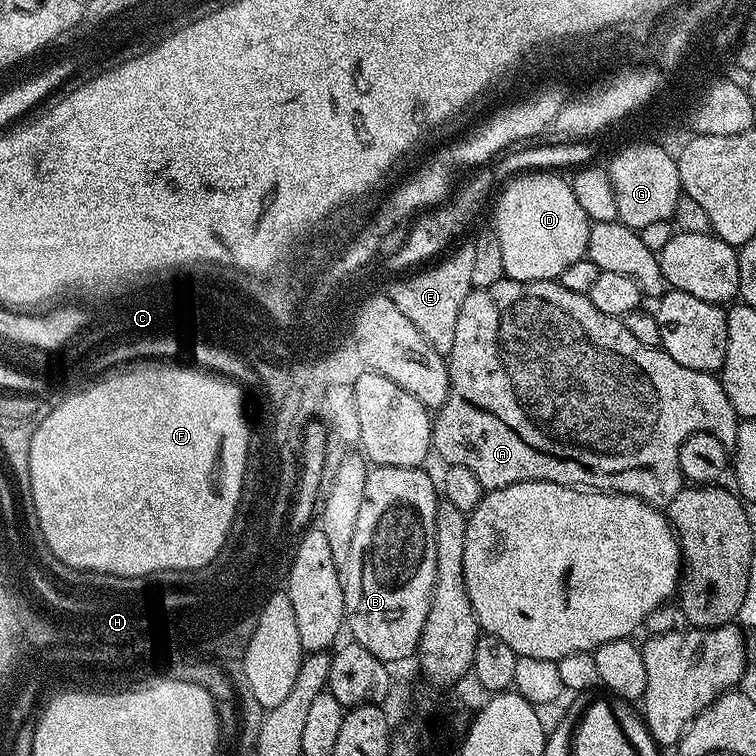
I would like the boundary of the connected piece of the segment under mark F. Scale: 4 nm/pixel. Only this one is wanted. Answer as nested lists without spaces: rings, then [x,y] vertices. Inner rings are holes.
[[[144,362],[139,366],[113,371],[101,378],[92,392],[76,396],[63,408],[53,407],[49,416],[38,426],[30,442],[26,488],[32,497],[32,511],[39,535],[46,542],[49,553],[66,566],[84,572],[103,572],[106,576],[130,577],[154,576],[157,572],[193,572],[213,561],[213,553],[224,536],[224,527],[234,520],[240,496],[245,490],[244,470],[250,422],[244,417],[244,396],[236,380],[200,366],[190,367],[183,368],[180,362]]]

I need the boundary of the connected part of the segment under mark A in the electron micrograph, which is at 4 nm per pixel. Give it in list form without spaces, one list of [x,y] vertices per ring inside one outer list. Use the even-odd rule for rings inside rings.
[[[505,278],[494,282],[494,286],[473,288],[462,302],[462,310],[458,310],[458,323],[454,325],[454,346],[448,352],[446,359],[448,361],[448,397],[444,405],[435,413],[432,421],[432,452],[435,455],[440,455],[445,460],[443,462],[445,465],[466,466],[466,470],[470,470],[474,474],[474,478],[478,478],[478,482],[482,482],[482,486],[486,490],[514,486],[518,482],[545,480],[546,482],[554,482],[555,484],[569,484],[572,488],[582,488],[598,492],[621,492],[627,496],[636,496],[639,500],[644,500],[648,504],[653,504],[657,510],[664,510],[667,509],[668,504],[674,498],[674,494],[678,494],[681,490],[682,475],[679,466],[679,450],[688,438],[696,432],[706,432],[709,436],[720,439],[728,450],[735,449],[736,446],[738,417],[734,406],[730,406],[730,398],[726,398],[726,390],[721,386],[719,379],[713,373],[703,372],[702,370],[690,370],[690,366],[682,366],[682,362],[674,362],[674,358],[670,358],[670,354],[666,354],[661,347],[642,346],[642,342],[638,342],[638,338],[634,338],[634,334],[630,334],[630,330],[626,330],[621,317],[602,314],[602,310],[598,310],[598,306],[594,306],[594,302],[590,302],[590,298],[585,293],[566,290],[566,286],[562,286],[559,279],[509,280]]]

